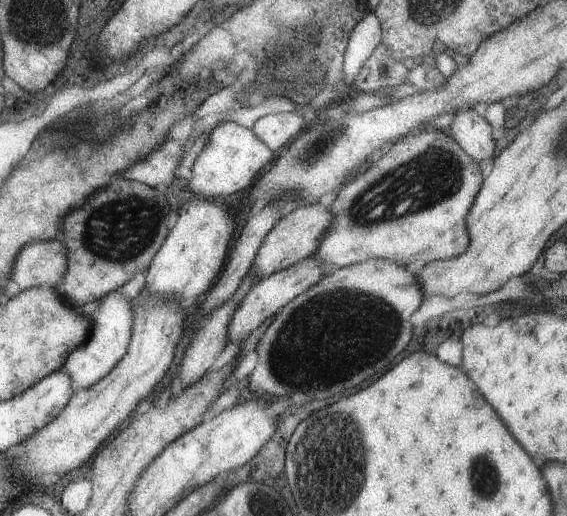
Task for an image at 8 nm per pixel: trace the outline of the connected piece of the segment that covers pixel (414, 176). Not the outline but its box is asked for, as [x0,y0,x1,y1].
[227,125,481,344]

